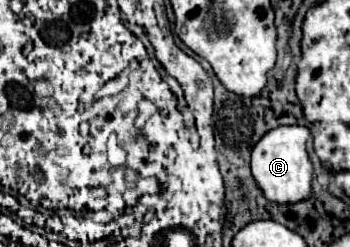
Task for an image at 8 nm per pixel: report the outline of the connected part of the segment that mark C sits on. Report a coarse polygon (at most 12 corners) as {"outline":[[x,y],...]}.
{"outline":[[277,126],[251,150],[269,202],[311,196],[305,126]]}

